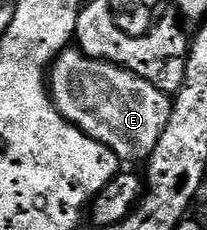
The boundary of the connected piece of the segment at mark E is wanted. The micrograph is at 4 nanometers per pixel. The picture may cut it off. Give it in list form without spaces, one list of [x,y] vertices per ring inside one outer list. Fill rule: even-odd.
[[[77,46],[67,47],[50,65],[48,87],[62,116],[111,148],[122,162],[149,161],[164,126],[168,126],[172,100],[167,93],[118,64],[88,58]]]

